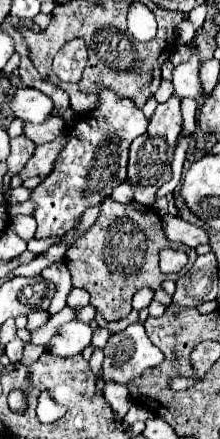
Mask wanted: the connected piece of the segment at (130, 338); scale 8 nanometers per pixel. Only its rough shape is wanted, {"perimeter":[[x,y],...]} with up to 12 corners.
{"perimeter":[[141,323],[113,333],[103,373],[123,385],[163,353]]}

